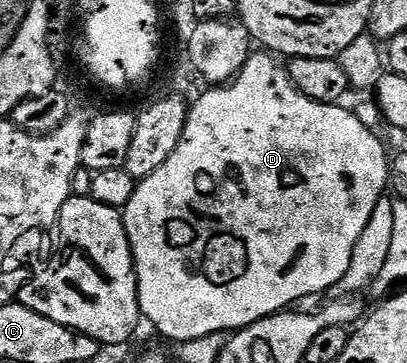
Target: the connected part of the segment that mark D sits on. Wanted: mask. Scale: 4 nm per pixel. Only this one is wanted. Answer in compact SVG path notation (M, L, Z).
M254 52L232 81L220 87L206 88L206 93L189 105L189 117L175 151L171 151L169 158L155 172L138 181L135 195L131 195L125 204L125 230L133 252L133 266L137 269L137 298L141 304L141 316L169 341L198 341L212 333L225 335L230 331L246 329L251 323L272 313L296 306L293 304L304 297L325 293L332 285L333 288L340 286L347 267L351 267L351 255L355 251L355 243L359 243L359 235L363 235L363 227L367 227L379 199L386 196L391 157L385 154L384 143L351 110L344 109L344 104L321 105L303 95L289 77L288 68L280 63L276 56L268 52Z

